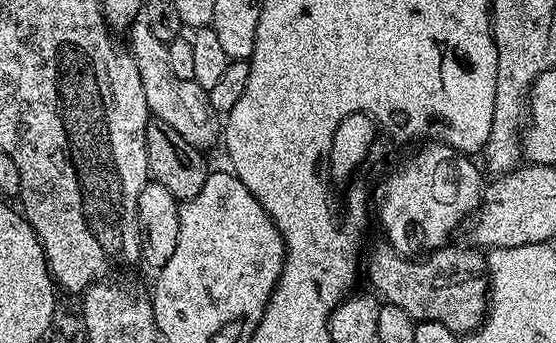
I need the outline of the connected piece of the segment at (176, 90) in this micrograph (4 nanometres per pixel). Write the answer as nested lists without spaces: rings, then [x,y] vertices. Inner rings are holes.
[[[136,21],[129,28],[131,44],[129,50],[135,58],[137,73],[141,73],[141,85],[145,85],[145,101],[147,110],[154,118],[173,125],[189,145],[200,149],[208,149],[221,139],[221,119],[216,115],[213,105],[209,105],[207,92],[197,85],[194,79],[182,79],[173,73],[173,65],[169,65],[169,49],[167,44],[161,42],[149,25]]]

